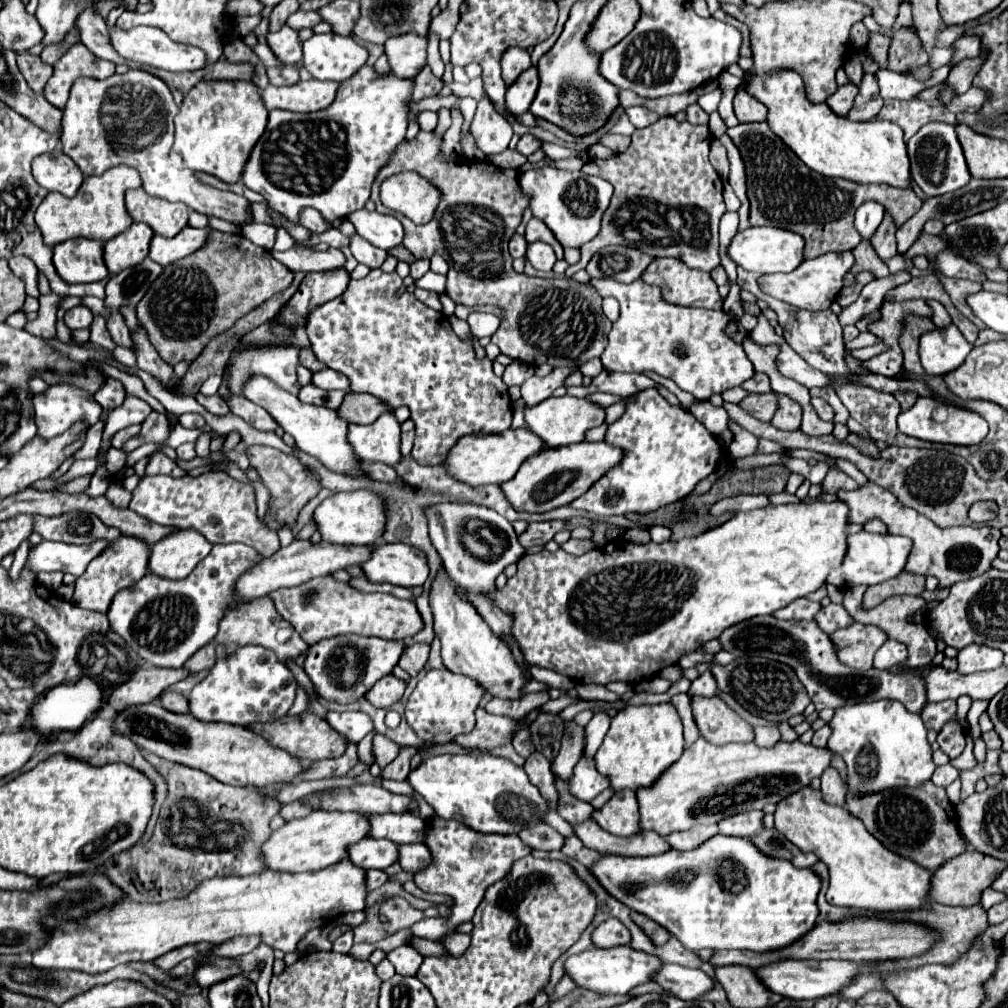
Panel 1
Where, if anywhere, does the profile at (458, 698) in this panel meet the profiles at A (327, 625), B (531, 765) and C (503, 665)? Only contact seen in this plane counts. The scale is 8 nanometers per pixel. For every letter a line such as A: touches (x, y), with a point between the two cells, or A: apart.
A: apart
B: apart
C: touches (467, 676)

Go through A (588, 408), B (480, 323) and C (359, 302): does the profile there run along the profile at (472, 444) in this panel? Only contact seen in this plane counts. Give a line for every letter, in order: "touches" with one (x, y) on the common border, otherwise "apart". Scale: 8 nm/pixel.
A: touches (536, 435)
B: apart
C: touches (472, 434)

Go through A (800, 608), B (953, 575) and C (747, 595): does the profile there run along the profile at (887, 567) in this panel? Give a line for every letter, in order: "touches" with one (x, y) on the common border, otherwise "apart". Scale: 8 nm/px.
A: apart
B: touches (911, 546)
C: touches (841, 561)

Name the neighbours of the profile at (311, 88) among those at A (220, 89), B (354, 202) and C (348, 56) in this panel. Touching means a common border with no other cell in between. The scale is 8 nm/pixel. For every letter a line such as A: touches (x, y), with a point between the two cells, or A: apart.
A: touches (264, 101)
B: touches (308, 112)
C: touches (326, 80)

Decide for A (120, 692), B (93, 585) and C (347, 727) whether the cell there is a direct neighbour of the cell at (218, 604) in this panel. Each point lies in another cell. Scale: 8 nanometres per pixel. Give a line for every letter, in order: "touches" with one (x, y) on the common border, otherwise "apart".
A: touches (162, 667)
B: touches (125, 588)
C: apart

